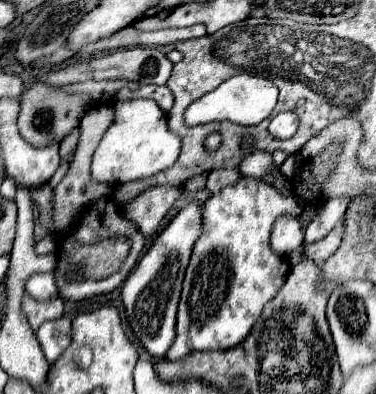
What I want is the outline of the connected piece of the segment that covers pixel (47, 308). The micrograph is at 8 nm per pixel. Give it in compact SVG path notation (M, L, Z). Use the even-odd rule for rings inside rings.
M24 296L22 298L22 312L26 314L32 330L38 330L42 322L46 320L58 320L62 318L64 306L60 298L52 298L52 300L34 300L32 296Z

